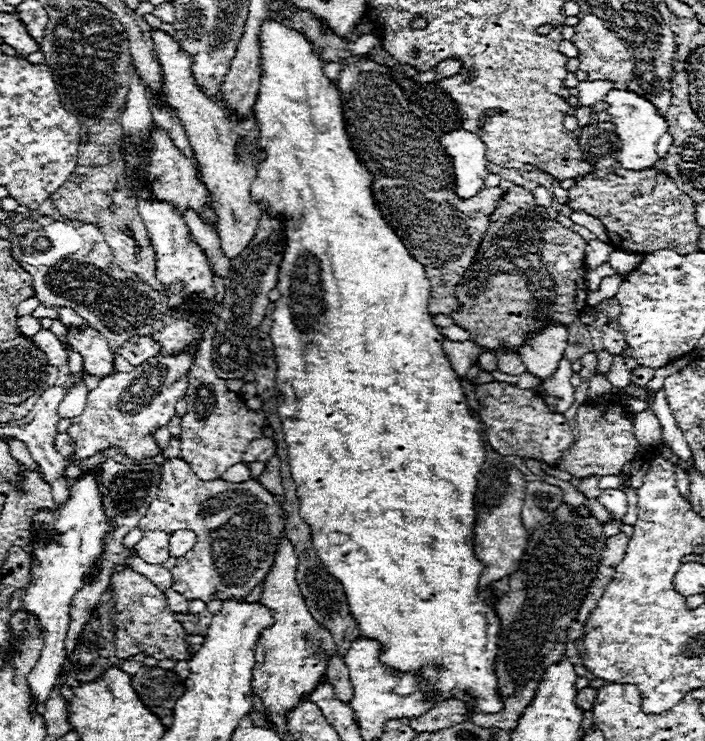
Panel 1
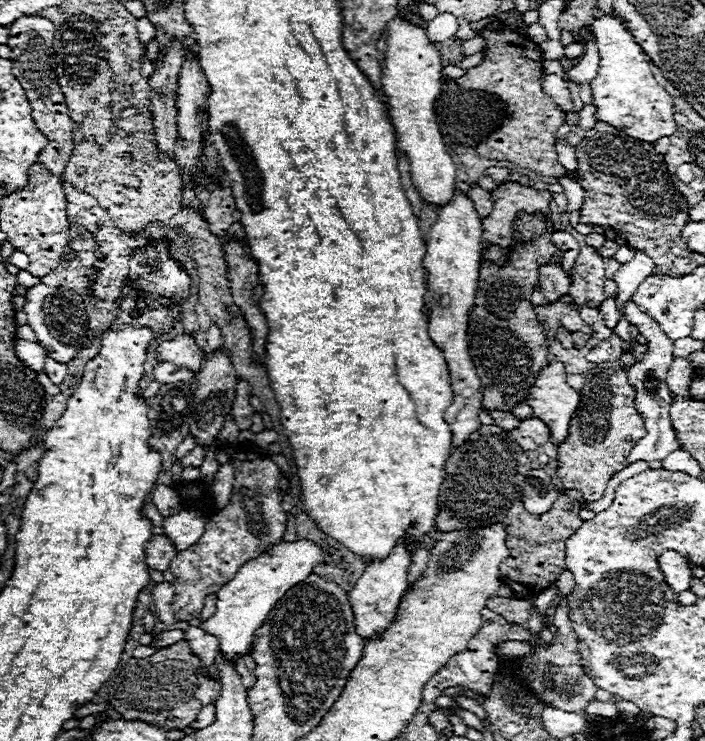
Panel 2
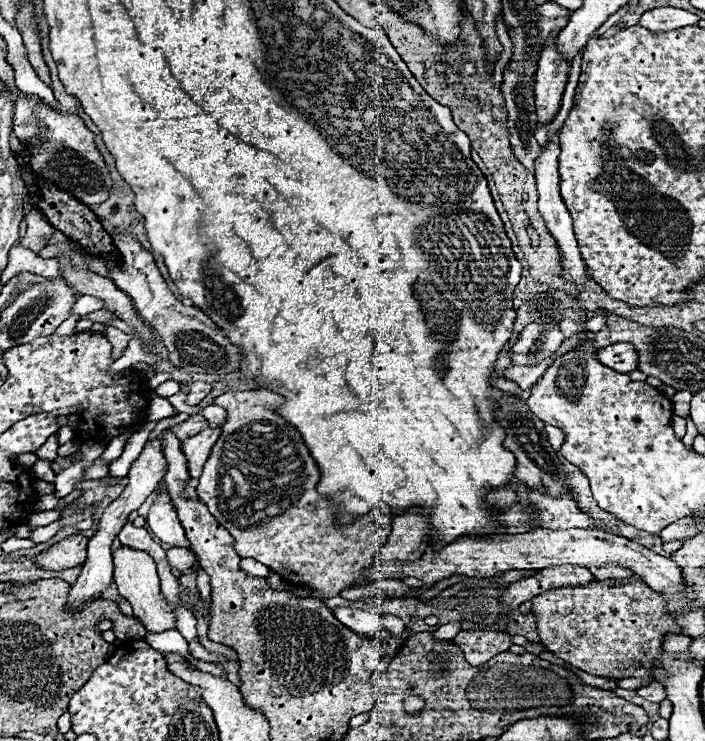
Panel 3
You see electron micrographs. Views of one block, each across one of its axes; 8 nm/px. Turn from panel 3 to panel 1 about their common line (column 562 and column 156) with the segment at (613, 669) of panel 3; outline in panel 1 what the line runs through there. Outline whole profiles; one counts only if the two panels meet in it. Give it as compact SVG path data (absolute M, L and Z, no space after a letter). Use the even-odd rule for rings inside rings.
M116 566L112 580L112 600L114 608L112 628L114 628L114 648L118 658L130 658L136 654L152 656L156 660L190 660L192 652L188 648L188 632L176 620L176 614L168 608L164 592L160 592L148 578L140 576L128 566Z

